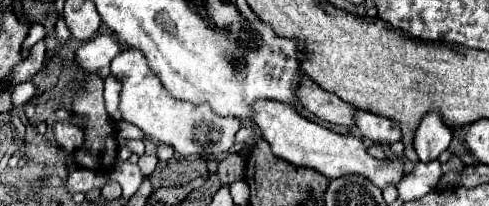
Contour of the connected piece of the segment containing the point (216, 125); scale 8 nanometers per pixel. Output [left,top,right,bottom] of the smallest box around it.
[111,49,241,155]

